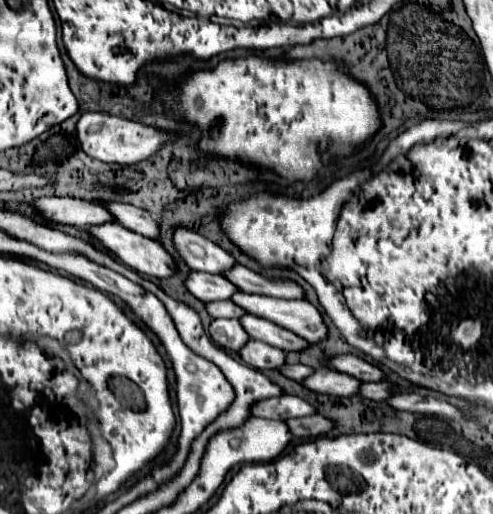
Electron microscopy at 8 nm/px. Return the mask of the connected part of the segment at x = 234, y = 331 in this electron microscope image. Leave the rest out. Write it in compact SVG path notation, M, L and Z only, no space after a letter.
M214 319L208 331L220 347L230 351L240 351L242 345L250 341L250 335L246 335L246 329L238 319Z

